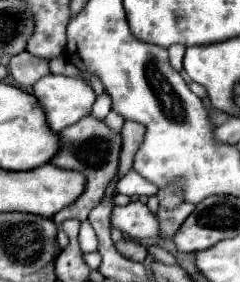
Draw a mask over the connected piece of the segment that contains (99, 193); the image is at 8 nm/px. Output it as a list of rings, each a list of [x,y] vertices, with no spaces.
[[[86,116],[80,122],[76,122],[74,126],[68,126],[66,130],[60,132],[62,138],[62,148],[58,152],[58,156],[54,156],[52,164],[64,170],[78,170],[86,176],[86,188],[82,192],[82,196],[72,202],[70,206],[66,206],[64,210],[56,212],[52,216],[52,220],[56,224],[64,222],[66,218],[76,218],[76,220],[86,220],[90,210],[102,200],[106,186],[110,184],[110,180],[114,178],[116,170],[118,170],[118,158],[120,158],[120,150],[122,150],[122,140],[120,134],[114,132],[110,126],[106,126],[104,120],[98,120],[96,116]]]

